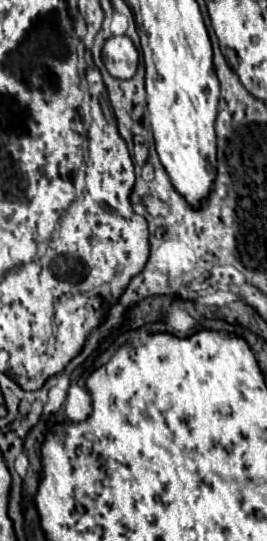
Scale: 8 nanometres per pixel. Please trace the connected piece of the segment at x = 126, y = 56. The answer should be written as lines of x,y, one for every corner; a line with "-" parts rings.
113,36
103,46
103,64
113,78
129,80
139,66
139,52
129,36

